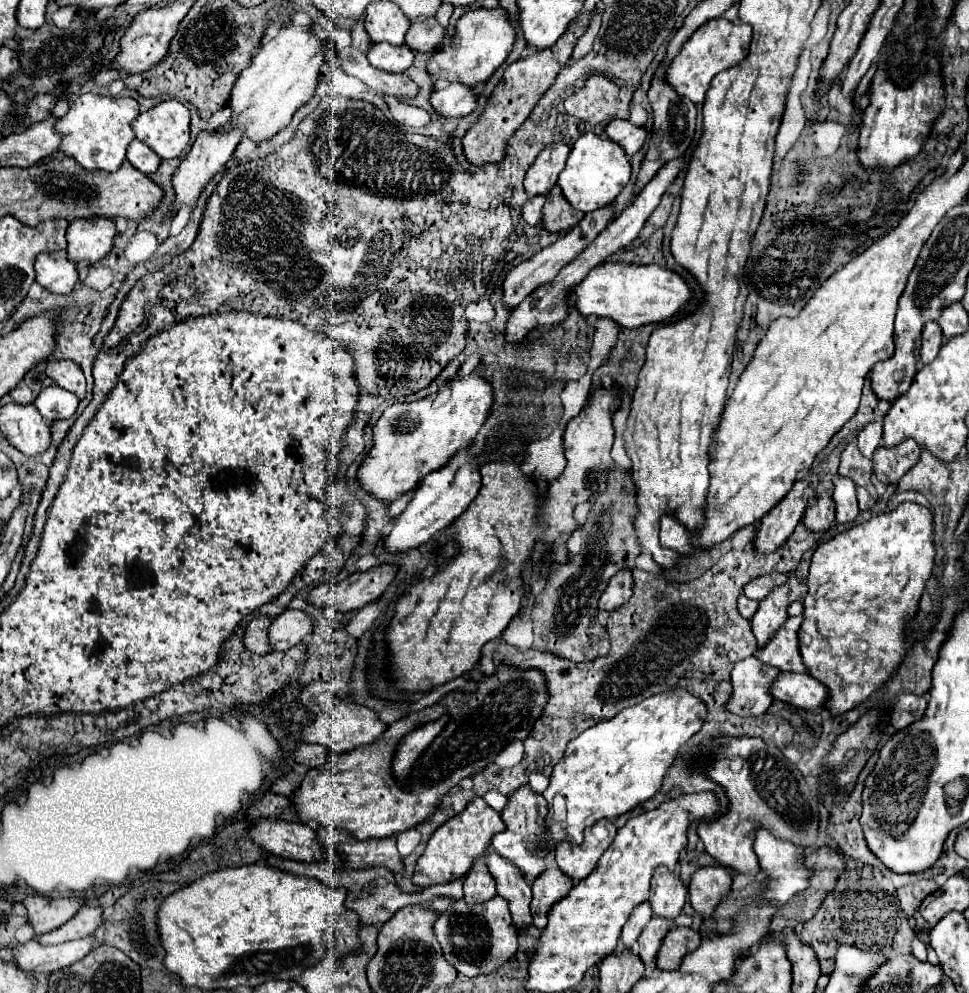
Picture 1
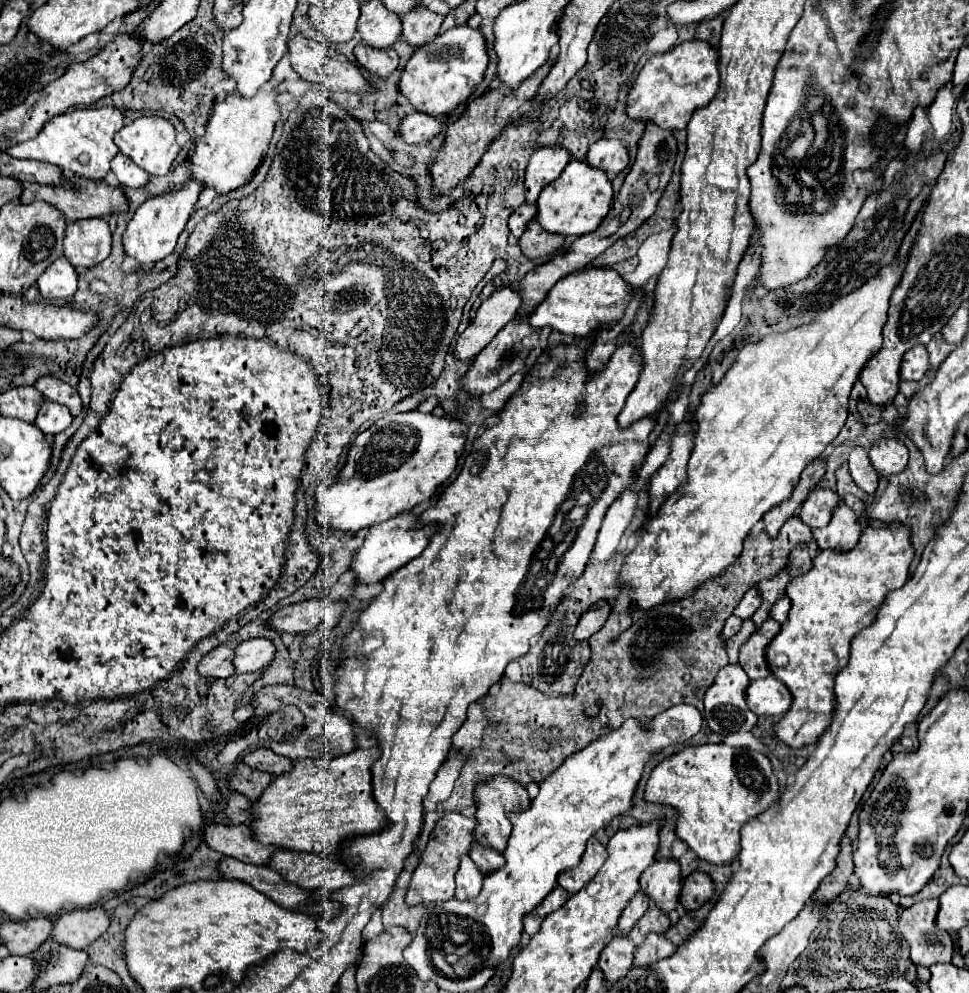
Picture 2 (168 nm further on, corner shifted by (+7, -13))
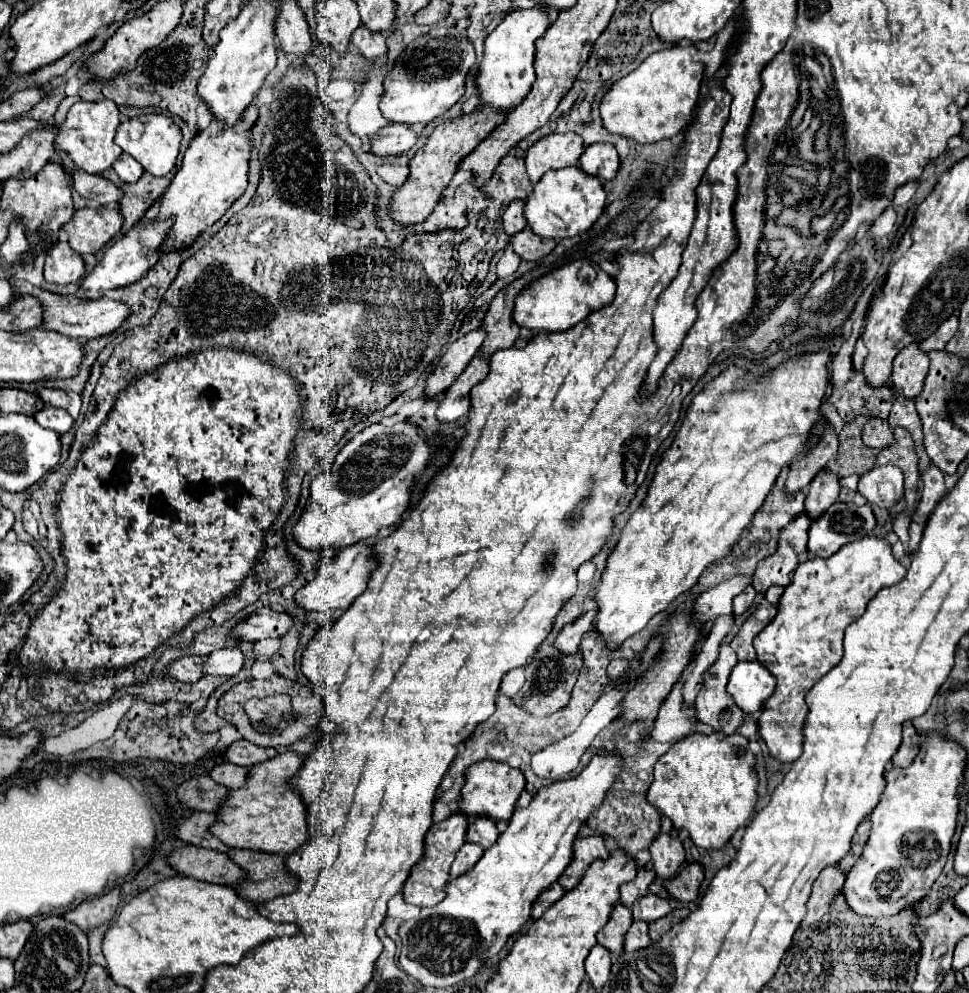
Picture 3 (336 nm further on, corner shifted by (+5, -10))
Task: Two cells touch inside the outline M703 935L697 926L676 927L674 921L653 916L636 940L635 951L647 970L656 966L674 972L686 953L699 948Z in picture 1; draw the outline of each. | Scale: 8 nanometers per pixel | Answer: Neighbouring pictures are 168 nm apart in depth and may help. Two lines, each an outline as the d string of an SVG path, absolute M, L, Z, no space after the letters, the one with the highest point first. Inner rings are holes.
M653 916L641 931L641 935L636 940L635 951L647 970L653 969L656 965L656 954L661 948L663 939L674 926L674 921Z
M697 926L672 927L663 939L661 948L656 954L656 967L660 970L674 972L683 962L686 953L692 952L702 944L704 934Z

